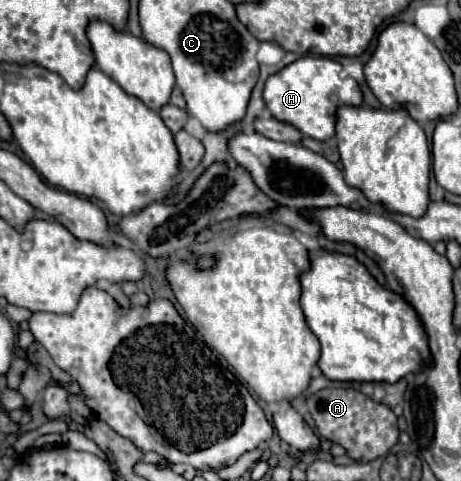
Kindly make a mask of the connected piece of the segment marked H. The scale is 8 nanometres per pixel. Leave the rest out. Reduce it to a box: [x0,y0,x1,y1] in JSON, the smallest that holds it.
[264,56,362,140]

